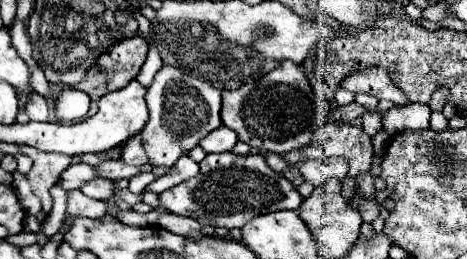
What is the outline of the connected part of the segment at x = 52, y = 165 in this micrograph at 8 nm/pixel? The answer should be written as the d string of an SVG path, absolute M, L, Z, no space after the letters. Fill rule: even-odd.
M28 146L20 148L22 154L28 154L34 160L34 166L28 174L30 182L32 182L32 190L34 194L42 200L42 210L48 214L52 208L52 196L50 196L50 188L58 182L60 174L72 164L70 156L62 156L62 154L50 154L50 152L40 152Z

